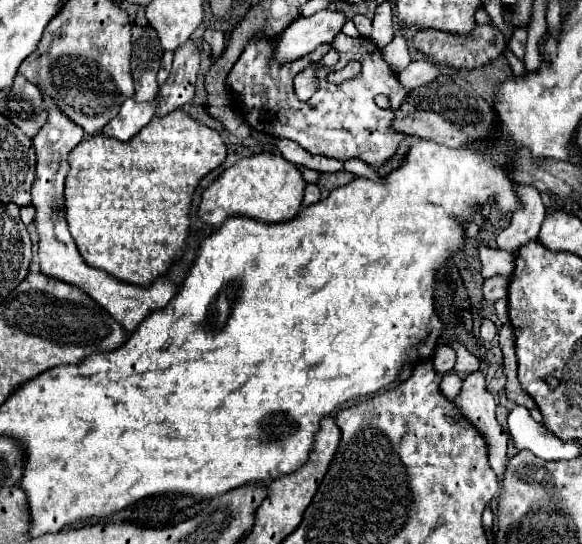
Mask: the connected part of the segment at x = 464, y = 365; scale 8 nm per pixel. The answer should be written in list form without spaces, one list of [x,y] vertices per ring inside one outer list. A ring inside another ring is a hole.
[[[450,341],[450,345],[456,349],[456,353],[458,353],[458,361],[456,361],[456,367],[454,367],[454,371],[458,371],[458,373],[472,373],[472,371],[478,371],[478,367],[480,367],[480,361],[472,355],[472,353],[468,353],[460,343],[456,343],[456,341]]]

